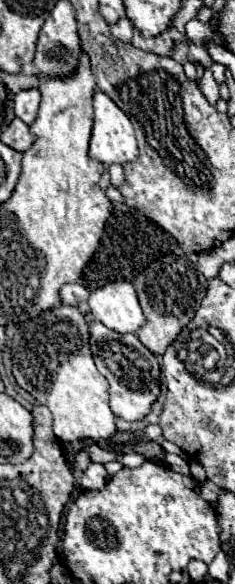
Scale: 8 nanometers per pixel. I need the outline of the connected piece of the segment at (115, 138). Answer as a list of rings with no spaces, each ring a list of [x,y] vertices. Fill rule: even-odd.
[[[102,91],[94,93],[94,127],[90,139],[90,159],[100,163],[128,163],[138,159],[138,145],[132,121]]]

